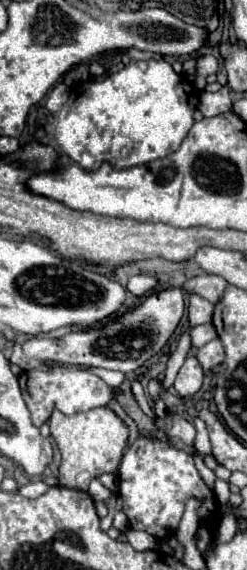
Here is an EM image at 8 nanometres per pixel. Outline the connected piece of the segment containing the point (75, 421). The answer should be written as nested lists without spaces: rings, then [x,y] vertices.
[[[95,407],[89,411],[79,411],[75,415],[63,415],[55,409],[49,417],[49,425],[51,435],[57,441],[59,451],[63,455],[59,467],[61,487],[87,491],[91,479],[99,477],[99,473],[115,473],[119,469],[123,451],[127,447],[129,429],[109,407]]]

